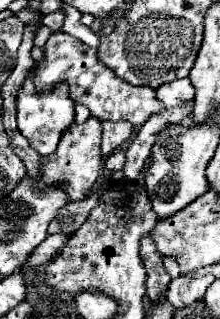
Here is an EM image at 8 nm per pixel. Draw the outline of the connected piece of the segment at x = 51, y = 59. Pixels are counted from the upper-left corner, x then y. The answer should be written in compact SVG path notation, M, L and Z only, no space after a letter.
M63 31L51 33L51 37L43 47L43 53L45 57L35 65L35 73L33 73L33 83L37 93L51 91L55 85L67 83L71 99L75 103L85 105L91 111L91 117L99 121L129 121L135 127L141 127L151 115L165 111L163 105L159 105L153 89L127 85L127 81L121 81L119 77L115 77L111 69L107 69L105 65L99 65L97 49L87 47L85 43L81 43L79 39Z

